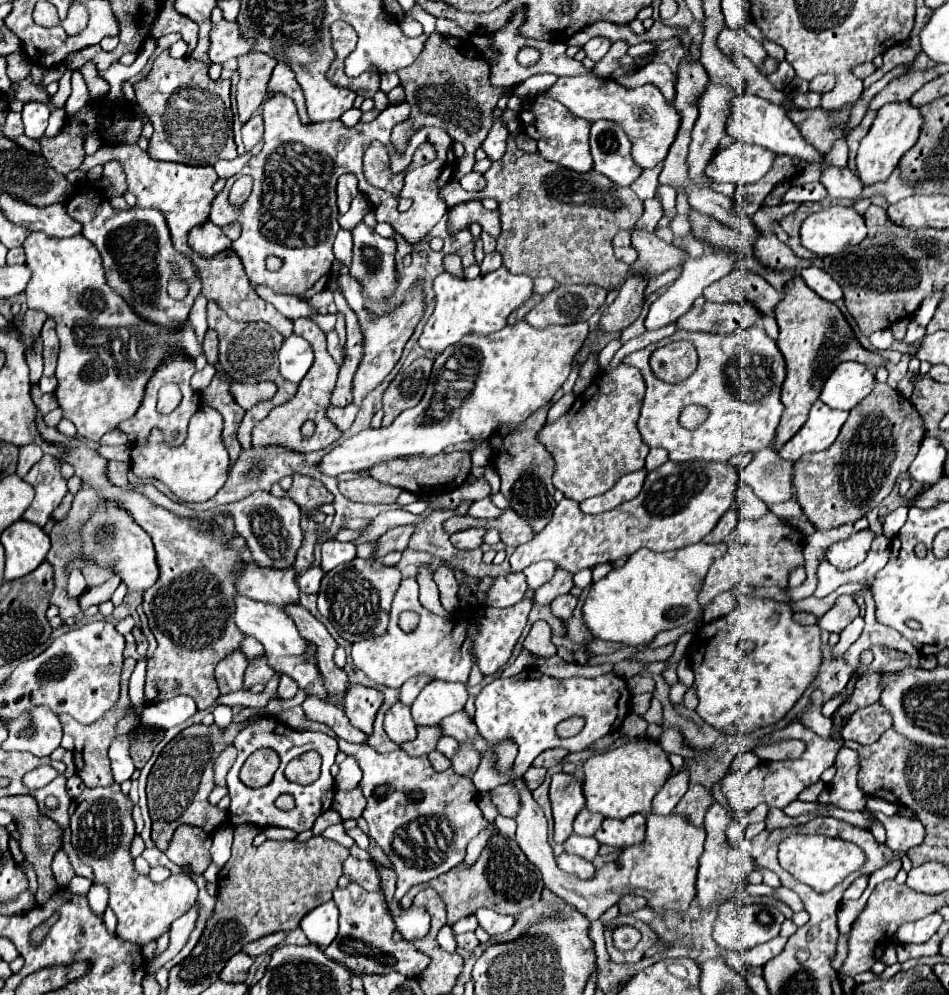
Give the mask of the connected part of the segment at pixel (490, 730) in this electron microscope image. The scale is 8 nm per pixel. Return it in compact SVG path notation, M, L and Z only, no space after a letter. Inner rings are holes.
M530 667L510 678L497 677L495 681L483 687L483 691L477 695L477 701L475 701L477 711L473 719L479 733L487 739L489 749L483 754L479 767L473 775L473 785L481 793L487 793L497 785L507 783L511 777L523 777L523 773L529 769L533 759L547 749L563 747L569 753L589 749L591 743L595 743L597 739L621 727L625 715L629 713L630 702L631 693L627 689L625 679L615 673L607 673L595 679L583 679L583 677L555 679L541 675L536 668ZM497 691L499 691L499 697L497 697ZM573 715L581 715L585 719L583 731L571 739L557 737L555 725ZM511 737L519 747L519 755L509 773L499 773L495 769L491 747Z

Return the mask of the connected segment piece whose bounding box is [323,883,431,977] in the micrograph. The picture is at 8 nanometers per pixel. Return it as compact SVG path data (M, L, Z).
M349 883L345 889L335 889L333 901L339 907L339 935L329 947L323 949L327 957L361 975L387 975L391 971L399 971L405 977L417 977L427 969L431 963L427 955L419 953L409 943L395 943L391 939L395 923L379 893L369 893L363 887Z

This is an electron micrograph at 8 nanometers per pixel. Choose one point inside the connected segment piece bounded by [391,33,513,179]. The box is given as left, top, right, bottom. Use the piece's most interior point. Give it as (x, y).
(448, 87)

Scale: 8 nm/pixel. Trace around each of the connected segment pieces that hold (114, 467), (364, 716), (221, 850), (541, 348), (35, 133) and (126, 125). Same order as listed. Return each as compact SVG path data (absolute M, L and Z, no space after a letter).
M113 460L109 461L107 467L107 476L109 477L111 483L119 487L128 486L129 483L126 478L126 466L129 466L129 464Z
M351 683L345 695L345 715L357 729L371 735L373 721L381 703L383 703L383 693L379 689Z
M229 825L227 829L215 831L213 833L213 845L211 845L211 859L213 863L221 869L231 857L231 846L233 842L234 831Z
M517 321L515 325L507 325L501 331L483 335L483 337L463 337L459 345L447 347L441 355L435 357L433 373L427 385L427 391L419 405L403 411L391 425L379 429L365 429L351 439L345 439L331 453L323 457L319 469L327 475L339 475L349 471L363 471L377 463L385 463L399 457L433 457L447 449L449 445L465 443L465 441L483 441L495 433L501 425L523 423L533 411L547 405L557 389L563 385L571 371L571 359L577 349L581 349L583 341L589 335L589 325L571 323L571 325L549 325L547 329L535 329L527 325L527 321Z
M25 103L21 113L23 113L25 135L33 139L41 139L47 129L47 119L51 113L49 107L45 103Z
M91 101L83 109L79 109L73 117L65 117L65 125L55 137L43 137L41 139L41 153L53 169L67 175L69 171L81 167L81 163L83 163L83 157L81 157L83 143L93 133L99 133L103 145L111 145L111 147L137 143L139 137L141 137L141 131L143 131L141 117L145 117L145 113L143 111L135 113L131 103L127 103L127 101L125 103L115 103L113 107L107 107L105 101Z

